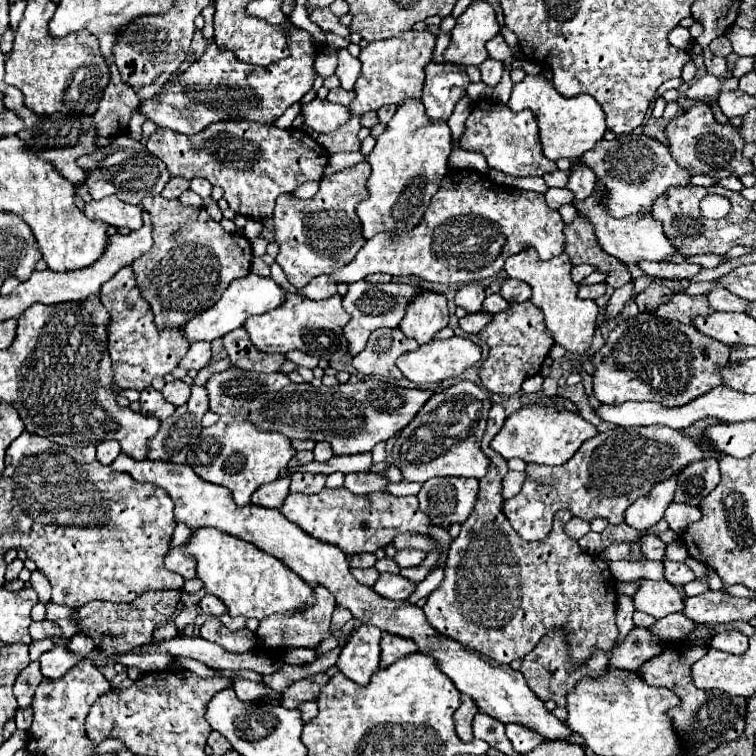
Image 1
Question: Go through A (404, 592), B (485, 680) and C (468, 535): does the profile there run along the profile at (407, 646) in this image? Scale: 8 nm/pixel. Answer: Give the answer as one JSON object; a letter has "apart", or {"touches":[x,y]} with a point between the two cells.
{"A":"apart","B":{"touches":[402,637]},"C":"apart"}

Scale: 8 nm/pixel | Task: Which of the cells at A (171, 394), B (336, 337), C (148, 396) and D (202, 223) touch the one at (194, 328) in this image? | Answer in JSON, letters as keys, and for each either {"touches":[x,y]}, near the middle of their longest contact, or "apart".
{"A":"apart","B":{"touches":[266,311]},"C":"apart","D":{"touches":[216,302]}}

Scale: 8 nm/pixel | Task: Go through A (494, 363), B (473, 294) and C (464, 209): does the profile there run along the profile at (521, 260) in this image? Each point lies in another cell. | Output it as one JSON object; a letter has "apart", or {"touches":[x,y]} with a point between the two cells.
{"A":{"touches":[543,321]},"B":"apart","C":{"touches":[535,252]}}

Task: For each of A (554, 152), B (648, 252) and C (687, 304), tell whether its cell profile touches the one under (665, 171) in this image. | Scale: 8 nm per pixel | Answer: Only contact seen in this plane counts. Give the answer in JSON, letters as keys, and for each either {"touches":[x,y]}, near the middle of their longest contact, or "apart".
{"A":{"touches":[588,150]},"B":{"touches":[612,216]},"C":"apart"}

